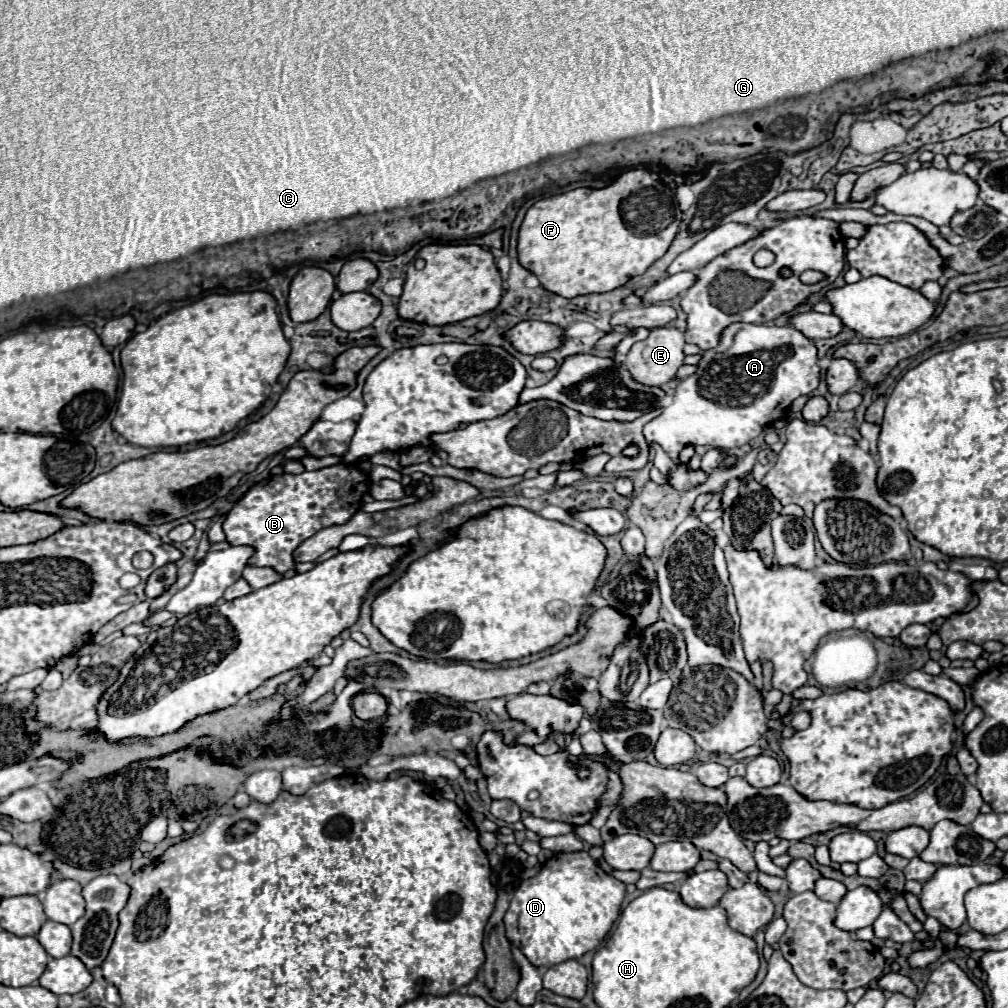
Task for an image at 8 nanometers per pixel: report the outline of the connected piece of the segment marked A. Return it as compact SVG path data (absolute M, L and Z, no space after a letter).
M732 324L724 330L720 344L704 352L698 370L678 384L672 406L666 406L658 418L644 426L644 438L668 454L680 454L688 444L732 450L754 440L798 396L810 394L818 384L818 350L800 330L770 324Z

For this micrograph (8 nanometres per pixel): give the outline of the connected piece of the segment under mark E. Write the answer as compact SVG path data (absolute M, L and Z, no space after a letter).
M664 326L664 328L654 328L650 330L648 338L642 342L636 342L628 356L626 356L626 368L630 374L648 386L662 386L666 382L672 382L676 378L678 368L684 364L684 332L680 332L676 326Z

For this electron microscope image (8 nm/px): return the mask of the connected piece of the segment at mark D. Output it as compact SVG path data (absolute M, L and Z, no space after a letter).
M588 852L554 854L542 870L528 880L522 880L518 890L510 900L510 908L504 916L506 936L510 942L528 958L534 968L550 968L566 960L578 960L586 952L596 950L606 934L612 930L616 918L620 916L622 900L626 896L626 886L614 876L606 874Z

